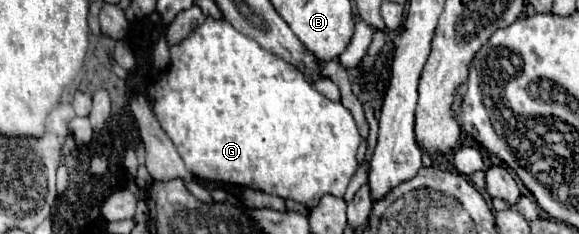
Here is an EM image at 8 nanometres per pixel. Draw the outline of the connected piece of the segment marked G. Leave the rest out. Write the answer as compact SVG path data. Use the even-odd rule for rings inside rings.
M206 18L206 22L200 24L186 40L182 40L176 46L172 46L170 48L170 58L172 58L170 68L150 82L150 86L148 86L148 100L152 104L152 110L154 110L160 126L162 126L162 130L168 134L168 138L178 148L182 160L186 162L186 168L190 172L194 172L200 180L248 186L248 188L254 188L254 190L260 190L260 192L266 192L266 194L274 194L274 196L280 196L280 198L296 200L296 202L304 204L310 210L320 202L320 196L324 196L324 194L344 196L346 186L348 186L352 174L358 168L356 152L358 152L358 146L360 146L360 140L362 140L360 132L358 132L358 126L356 126L356 122L354 122L354 118L352 118L348 108L344 108L340 102L332 102L332 100L324 98L306 80L306 76L298 68L290 66L286 60L278 58L276 54L270 54L268 50L260 48L258 42L254 42L252 38L246 38L230 22L226 22L226 20L212 20L212 18Z

